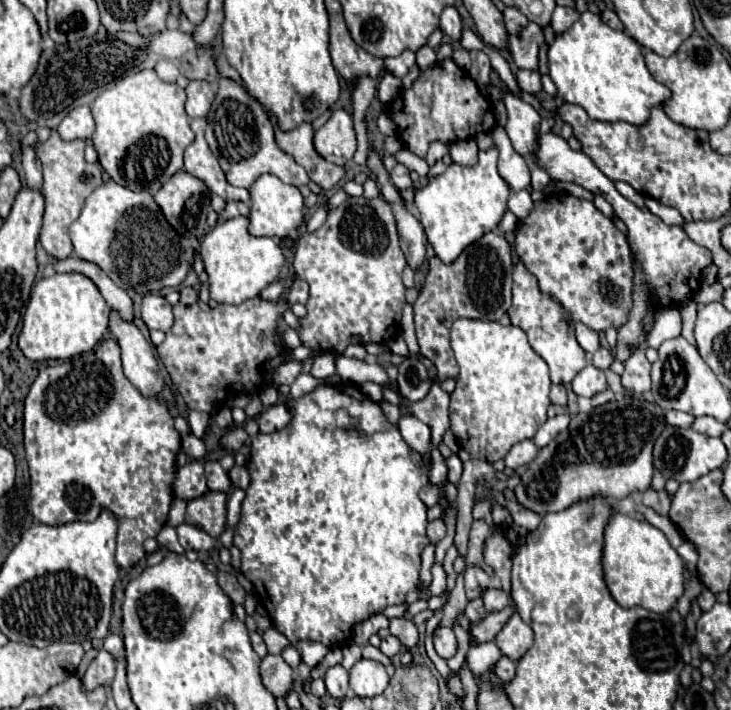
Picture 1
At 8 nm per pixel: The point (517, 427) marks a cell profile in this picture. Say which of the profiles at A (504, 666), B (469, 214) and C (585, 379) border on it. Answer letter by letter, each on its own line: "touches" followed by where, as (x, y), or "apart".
A: apart
B: apart
C: apart

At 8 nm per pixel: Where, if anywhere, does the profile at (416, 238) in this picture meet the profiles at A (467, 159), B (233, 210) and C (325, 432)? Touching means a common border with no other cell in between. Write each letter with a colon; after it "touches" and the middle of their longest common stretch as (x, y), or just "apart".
A: apart
B: apart
C: apart

